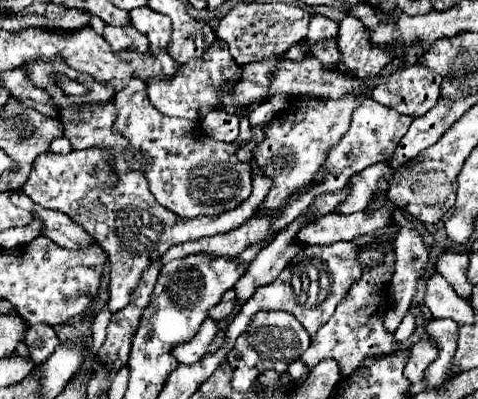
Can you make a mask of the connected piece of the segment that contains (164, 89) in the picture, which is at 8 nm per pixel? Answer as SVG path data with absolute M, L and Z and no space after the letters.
M215 41L209 47L209 53L205 53L203 59L193 59L179 67L177 77L173 81L167 81L167 85L161 85L161 81L149 81L147 93L155 109L169 117L183 117L199 123L209 111L219 107L219 95L221 89L229 83L237 83L241 79L241 67L233 67L235 61L229 57L229 51L225 47L225 41Z

